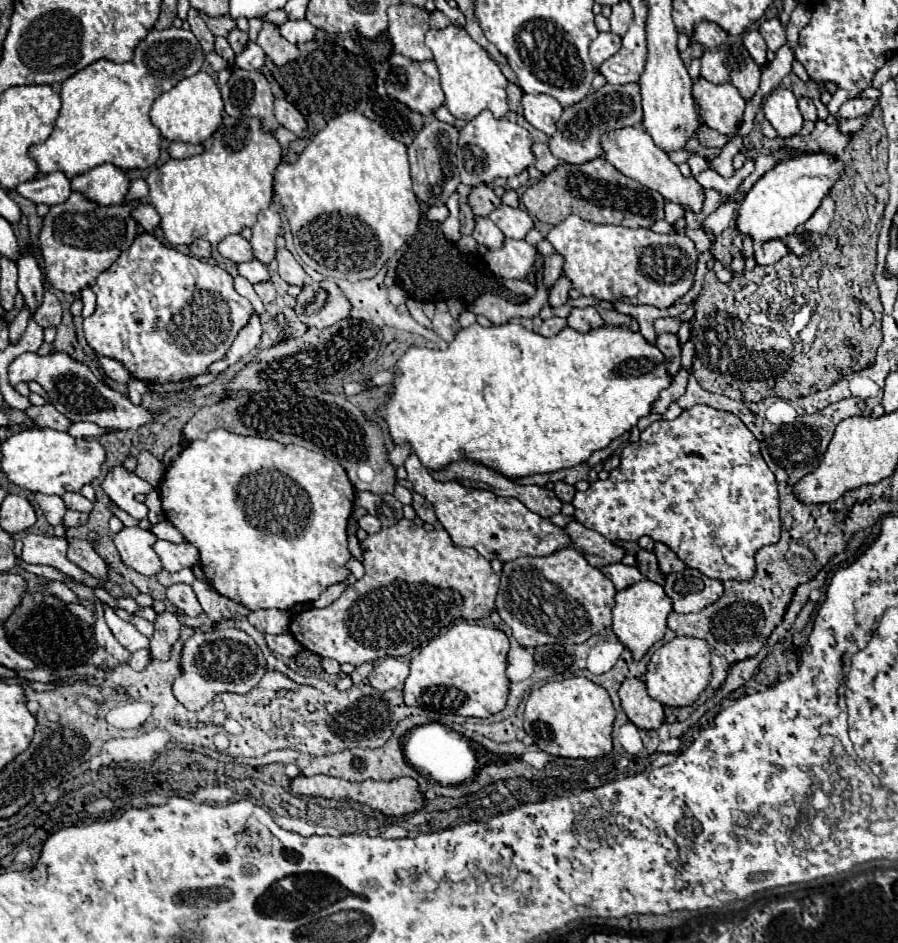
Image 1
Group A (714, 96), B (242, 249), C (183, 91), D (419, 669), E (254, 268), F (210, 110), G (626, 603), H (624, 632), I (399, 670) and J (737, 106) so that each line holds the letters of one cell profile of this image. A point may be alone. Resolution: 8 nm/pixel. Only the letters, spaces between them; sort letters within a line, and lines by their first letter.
A J
B
C F
D
E
G H
I

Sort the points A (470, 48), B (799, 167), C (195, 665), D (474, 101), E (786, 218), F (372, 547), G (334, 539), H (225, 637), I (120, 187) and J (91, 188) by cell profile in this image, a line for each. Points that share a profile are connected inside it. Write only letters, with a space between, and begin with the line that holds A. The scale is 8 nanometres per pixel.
A D
B E
C H
F
G
I J

